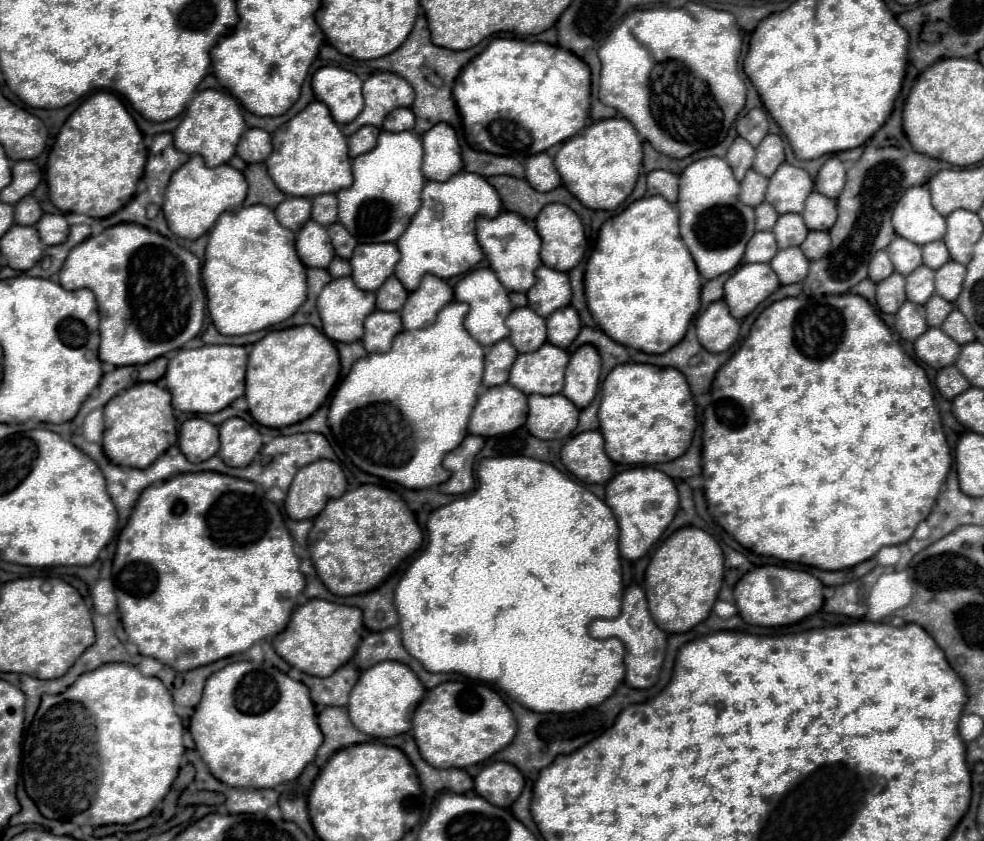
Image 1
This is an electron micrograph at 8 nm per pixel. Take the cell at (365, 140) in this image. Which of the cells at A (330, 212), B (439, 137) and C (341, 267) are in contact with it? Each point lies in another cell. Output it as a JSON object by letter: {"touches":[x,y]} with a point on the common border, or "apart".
{"A":"apart","B":"apart","C":"apart"}

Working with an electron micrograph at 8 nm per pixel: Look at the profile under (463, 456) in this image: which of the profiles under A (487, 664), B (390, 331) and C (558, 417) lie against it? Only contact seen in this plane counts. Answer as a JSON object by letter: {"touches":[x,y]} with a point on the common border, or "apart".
{"A":{"touches":[475,482]},"B":"apart","C":"apart"}

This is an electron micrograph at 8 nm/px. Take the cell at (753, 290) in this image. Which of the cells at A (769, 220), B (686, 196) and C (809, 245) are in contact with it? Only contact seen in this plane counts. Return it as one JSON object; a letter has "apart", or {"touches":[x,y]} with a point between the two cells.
{"A":"apart","B":{"touches":[736,267]},"C":"apart"}

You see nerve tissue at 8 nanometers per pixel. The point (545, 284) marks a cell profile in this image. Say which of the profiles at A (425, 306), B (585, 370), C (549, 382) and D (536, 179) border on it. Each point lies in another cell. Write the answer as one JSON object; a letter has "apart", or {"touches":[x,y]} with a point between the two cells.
{"A":"apart","B":"apart","C":"apart","D":"apart"}

